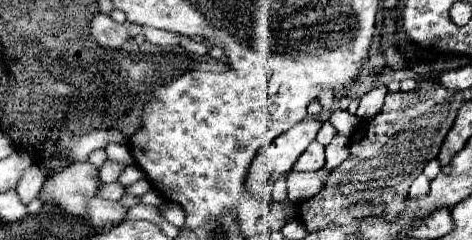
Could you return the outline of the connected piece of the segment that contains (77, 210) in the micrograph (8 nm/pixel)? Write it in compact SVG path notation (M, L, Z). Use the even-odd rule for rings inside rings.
M89 162L71 164L57 172L57 176L45 180L39 200L55 204L71 216L81 216L85 214L87 200L95 196L99 184L99 170L95 166Z

